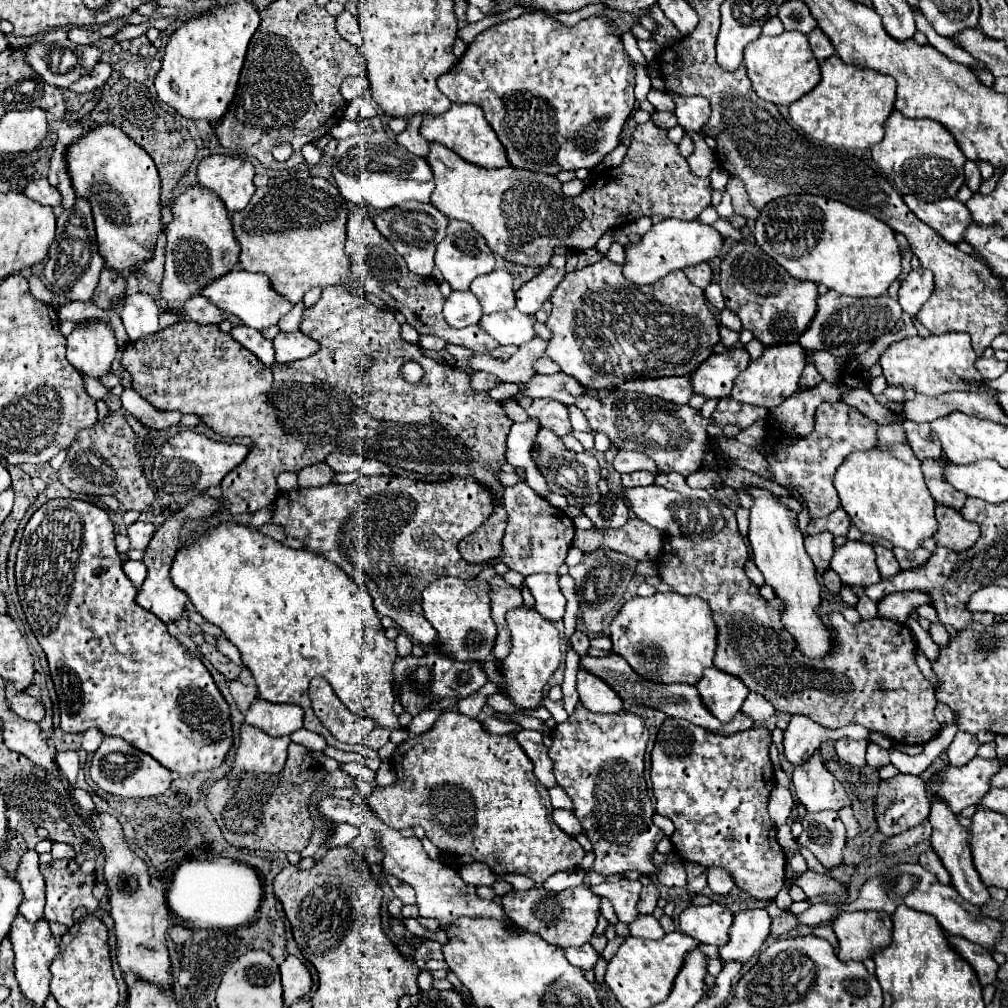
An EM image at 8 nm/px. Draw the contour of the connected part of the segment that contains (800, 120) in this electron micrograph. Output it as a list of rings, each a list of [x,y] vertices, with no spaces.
[[[832,56],[820,64],[822,80],[812,92],[790,104],[790,118],[814,140],[866,150],[884,138],[884,122],[894,110],[896,82],[894,78],[846,64],[838,56]]]

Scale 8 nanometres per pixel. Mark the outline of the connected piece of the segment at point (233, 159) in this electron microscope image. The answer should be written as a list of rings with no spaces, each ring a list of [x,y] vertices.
[[[208,156],[198,164],[198,182],[214,190],[230,212],[246,208],[254,194],[254,166],[240,156]]]

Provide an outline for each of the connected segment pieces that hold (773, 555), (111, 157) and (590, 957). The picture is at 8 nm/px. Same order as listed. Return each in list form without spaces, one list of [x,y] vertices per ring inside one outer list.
[[[742,484],[742,490],[746,490],[752,498],[754,504],[750,508],[750,528],[748,528],[748,540],[754,552],[754,562],[758,566],[758,570],[764,574],[766,584],[770,584],[776,590],[776,596],[786,604],[784,614],[782,614],[782,622],[786,626],[786,630],[792,634],[798,650],[808,656],[808,658],[822,658],[824,654],[828,654],[830,650],[830,632],[822,622],[822,616],[818,612],[820,606],[820,584],[816,578],[816,566],[810,560],[808,552],[804,550],[804,536],[798,528],[798,514],[792,512],[790,508],[786,508],[770,490],[764,488],[756,488],[752,484]]]
[[[100,124],[82,134],[76,142],[72,142],[66,150],[66,168],[72,180],[74,194],[78,198],[86,198],[92,206],[98,250],[106,262],[106,266],[116,272],[136,272],[144,262],[152,258],[152,250],[156,246],[156,238],[160,234],[160,178],[154,160],[146,154],[142,146],[132,142],[128,134],[124,134],[114,124]]]
[[[584,944],[580,948],[568,948],[566,958],[572,966],[576,966],[580,970],[592,970],[598,962],[598,954],[594,952],[594,948],[590,944]]]

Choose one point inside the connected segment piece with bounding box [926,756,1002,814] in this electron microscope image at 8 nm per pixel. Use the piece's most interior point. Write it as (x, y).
(957, 787)

